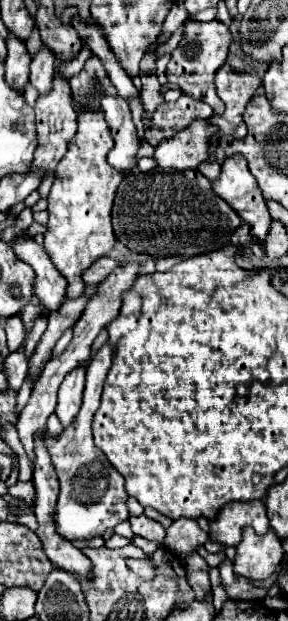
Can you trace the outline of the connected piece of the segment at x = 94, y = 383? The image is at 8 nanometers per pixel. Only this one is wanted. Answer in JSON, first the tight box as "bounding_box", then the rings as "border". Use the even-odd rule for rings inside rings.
{"bounding_box":[45,344,129,542],"border":[[[105,344],[87,366],[87,380],[85,380],[85,392],[83,392],[83,404],[79,416],[75,416],[71,428],[63,428],[59,436],[55,438],[45,436],[45,444],[61,486],[57,510],[55,510],[55,524],[57,524],[57,532],[63,534],[69,542],[103,536],[107,528],[113,530],[119,522],[127,520],[129,516],[125,506],[127,500],[125,480],[119,472],[115,472],[115,468],[111,468],[109,460],[93,444],[93,434],[91,434],[91,420],[95,410],[99,408],[103,382],[107,378],[109,366],[111,366],[111,346]]]}

